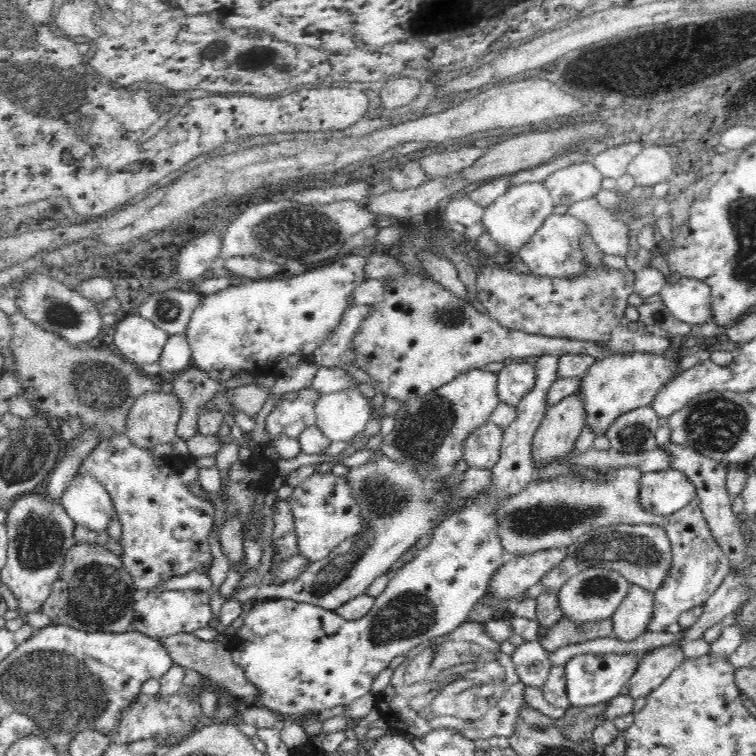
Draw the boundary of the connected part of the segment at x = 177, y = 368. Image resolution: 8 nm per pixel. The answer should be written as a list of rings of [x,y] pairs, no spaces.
[[[176,334],[176,336],[169,336],[166,346],[164,346],[164,352],[162,352],[157,364],[161,367],[162,373],[176,376],[193,366],[191,357],[192,350],[185,334]]]

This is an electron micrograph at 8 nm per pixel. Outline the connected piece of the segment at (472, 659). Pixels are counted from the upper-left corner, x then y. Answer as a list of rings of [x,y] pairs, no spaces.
[[[462,622],[456,630],[446,634],[446,636],[436,636],[431,644],[419,644],[415,646],[409,653],[406,654],[406,663],[404,666],[399,666],[392,677],[392,680],[387,688],[382,690],[382,693],[375,695],[376,703],[376,716],[386,718],[389,728],[397,730],[399,733],[404,734],[408,732],[414,737],[426,736],[427,732],[432,730],[440,730],[444,728],[454,728],[461,732],[461,734],[469,740],[475,741],[478,739],[489,739],[494,736],[504,736],[508,739],[512,734],[516,734],[516,724],[518,724],[518,718],[520,718],[520,712],[522,708],[526,708],[528,704],[525,702],[525,685],[520,681],[518,673],[516,673],[516,667],[512,662],[511,656],[502,653],[499,649],[500,643],[492,640],[485,631],[485,623],[480,622]]]

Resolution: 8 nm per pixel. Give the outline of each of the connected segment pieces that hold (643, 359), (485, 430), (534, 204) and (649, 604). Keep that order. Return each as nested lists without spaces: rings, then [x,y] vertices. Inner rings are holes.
[[[628,352],[618,355],[606,355],[598,359],[581,378],[578,393],[584,397],[586,407],[586,424],[596,435],[605,434],[606,429],[621,414],[635,408],[651,406],[664,384],[680,376],[683,371],[679,361],[666,355],[649,354],[648,352]]]
[[[488,421],[475,428],[463,442],[463,459],[469,467],[491,469],[500,456],[502,427]]]
[[[543,182],[522,183],[510,187],[506,194],[486,207],[481,223],[485,227],[485,233],[496,240],[501,250],[513,259],[530,242],[534,232],[546,222],[546,218],[552,216],[555,207]]]
[[[636,584],[630,585],[624,600],[611,616],[614,637],[631,641],[647,633],[649,620],[654,610],[655,594]]]

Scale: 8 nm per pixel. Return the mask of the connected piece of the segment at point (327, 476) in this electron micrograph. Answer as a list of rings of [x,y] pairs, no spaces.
[[[314,473],[304,483],[294,488],[287,498],[295,520],[299,554],[310,559],[310,564],[323,559],[340,542],[353,538],[360,532],[363,518],[360,516],[353,492],[346,478],[330,473]]]

